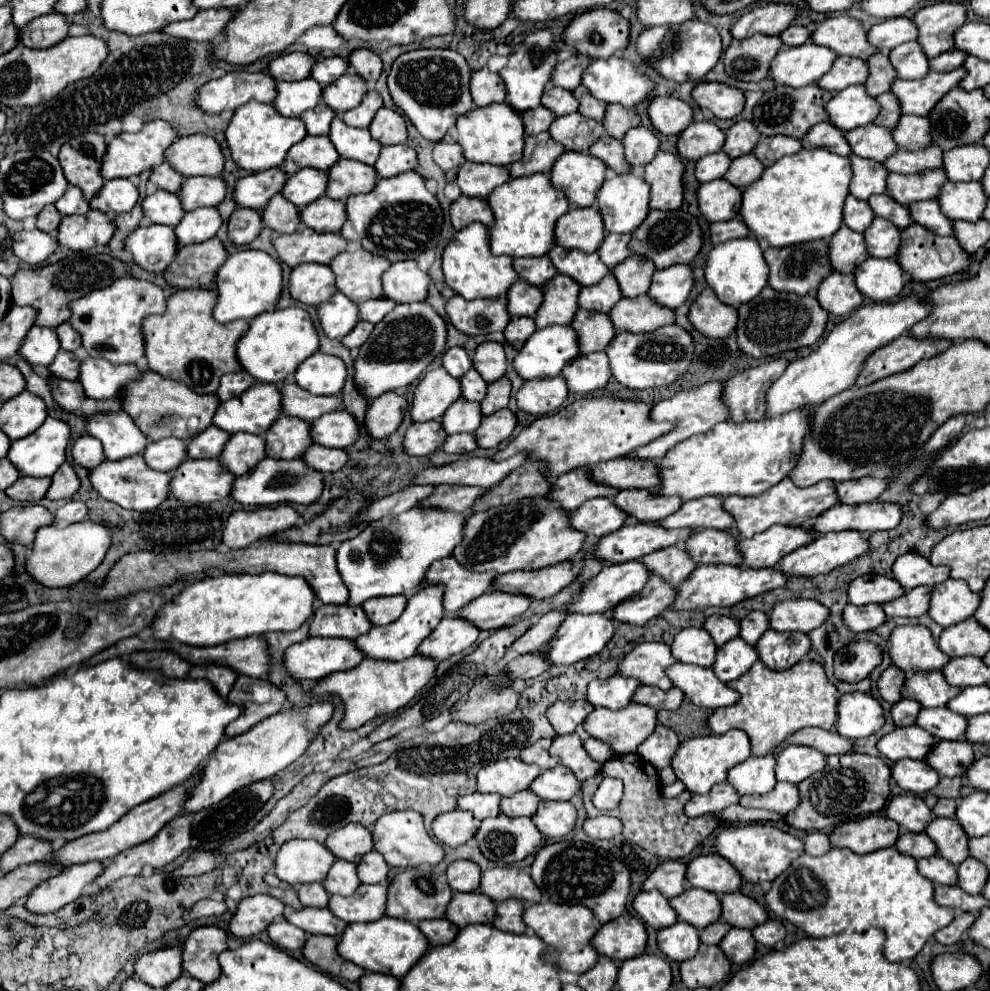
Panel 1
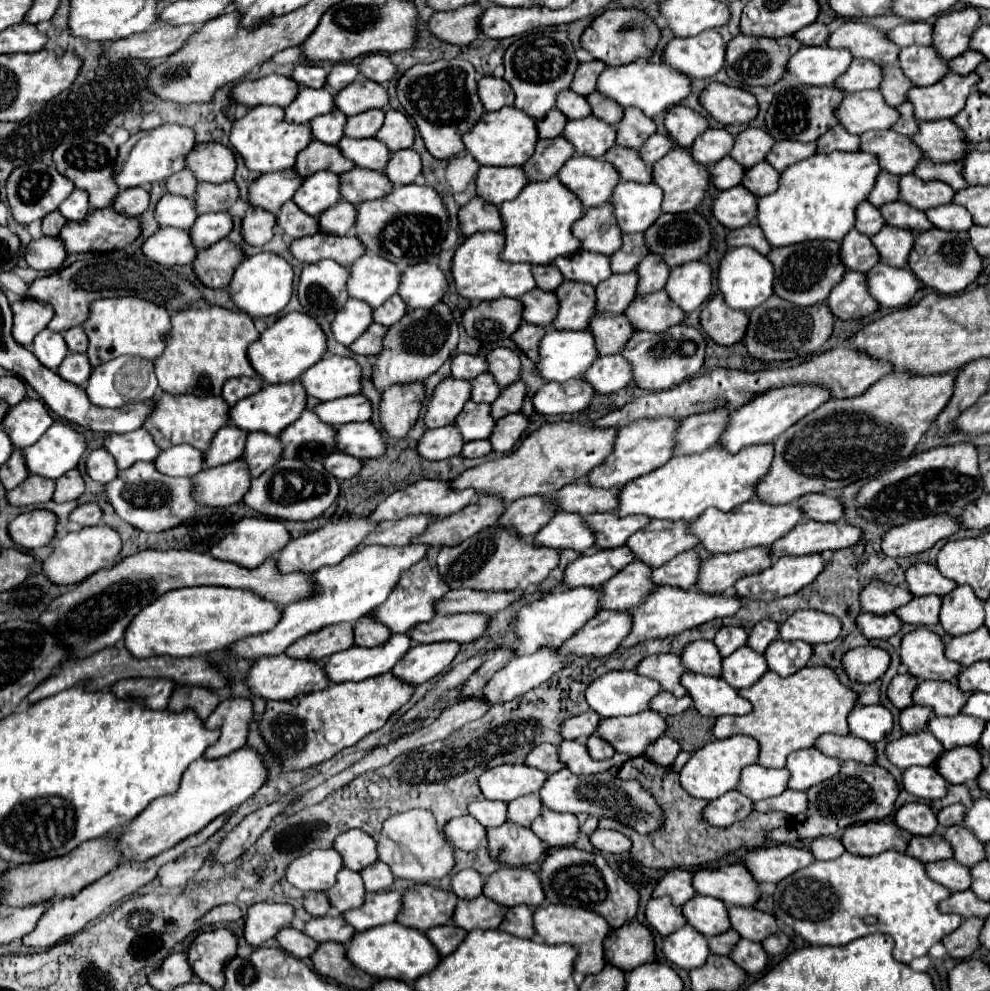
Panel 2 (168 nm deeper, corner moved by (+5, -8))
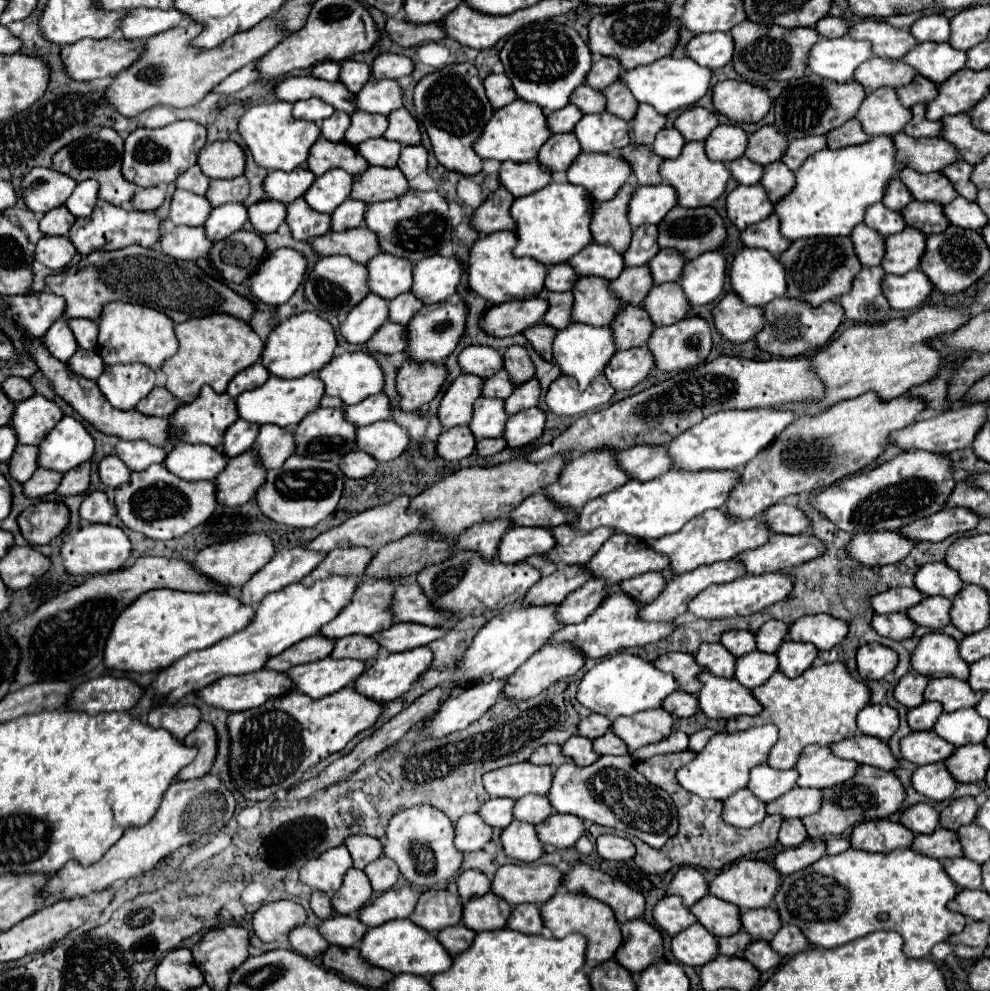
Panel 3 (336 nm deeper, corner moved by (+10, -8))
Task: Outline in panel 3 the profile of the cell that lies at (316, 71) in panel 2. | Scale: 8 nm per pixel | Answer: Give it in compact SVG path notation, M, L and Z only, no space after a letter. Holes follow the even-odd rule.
M320 62L312 68L314 78L322 78L322 80L330 80L330 82L338 80L338 72L340 72L338 62Z

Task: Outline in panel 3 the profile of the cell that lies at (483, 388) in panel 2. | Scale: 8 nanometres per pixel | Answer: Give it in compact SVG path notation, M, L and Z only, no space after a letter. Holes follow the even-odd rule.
M500 370L494 376L486 378L484 384L482 384L482 396L484 398L506 400L512 394L512 390L514 390L514 386L512 386L512 382L510 382L510 378L504 370Z

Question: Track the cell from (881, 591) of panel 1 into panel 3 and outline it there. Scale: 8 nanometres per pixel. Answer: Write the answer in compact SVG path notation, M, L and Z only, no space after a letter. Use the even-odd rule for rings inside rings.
M890 588L886 592L874 594L870 604L876 614L890 614L890 612L904 612L910 606L916 606L922 600L922 594L916 588Z

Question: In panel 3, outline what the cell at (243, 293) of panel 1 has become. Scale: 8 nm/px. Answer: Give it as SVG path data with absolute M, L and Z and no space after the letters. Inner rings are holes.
M278 248L264 258L258 270L248 278L248 290L264 304L280 306L296 292L304 280L306 258L292 248Z

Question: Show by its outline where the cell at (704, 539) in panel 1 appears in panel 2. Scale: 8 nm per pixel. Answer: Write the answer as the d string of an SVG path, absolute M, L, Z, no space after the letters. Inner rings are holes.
M687 550L667 564L655 568L651 572L651 582L657 586L673 586L687 590L695 584L695 578L699 574L699 560L693 550Z

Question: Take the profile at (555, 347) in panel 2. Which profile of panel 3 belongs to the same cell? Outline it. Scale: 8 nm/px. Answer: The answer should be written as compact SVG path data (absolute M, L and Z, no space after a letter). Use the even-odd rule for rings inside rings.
M568 324L564 330L558 330L552 342L552 354L556 364L560 366L562 374L574 376L580 384L580 388L586 388L594 376L602 372L602 368L608 364L608 360L614 356L616 348L612 342L612 332L608 326L596 328L586 324Z

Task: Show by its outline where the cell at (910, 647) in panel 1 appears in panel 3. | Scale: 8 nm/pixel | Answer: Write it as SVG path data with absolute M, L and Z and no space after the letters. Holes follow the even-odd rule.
M930 632L920 638L912 652L910 666L928 678L954 676L958 680L968 680L970 674L968 664L958 656L956 640L940 632Z

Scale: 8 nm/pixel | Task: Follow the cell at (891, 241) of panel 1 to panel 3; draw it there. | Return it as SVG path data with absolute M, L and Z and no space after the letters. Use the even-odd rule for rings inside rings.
M904 228L898 234L886 236L886 254L882 258L882 268L888 274L906 274L918 268L920 256L924 252L924 236L916 228Z

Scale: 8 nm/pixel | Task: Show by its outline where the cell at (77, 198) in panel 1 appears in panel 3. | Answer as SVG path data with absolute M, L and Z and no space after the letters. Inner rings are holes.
M84 180L76 186L70 200L66 200L66 208L76 218L90 216L96 200L98 200L98 182L96 180Z

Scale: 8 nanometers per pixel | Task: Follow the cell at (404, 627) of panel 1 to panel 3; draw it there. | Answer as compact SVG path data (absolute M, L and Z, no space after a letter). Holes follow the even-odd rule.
M328 656L316 662L290 668L288 674L300 692L308 694L310 698L322 698L352 684L366 668L368 664L362 664L362 660L336 660Z

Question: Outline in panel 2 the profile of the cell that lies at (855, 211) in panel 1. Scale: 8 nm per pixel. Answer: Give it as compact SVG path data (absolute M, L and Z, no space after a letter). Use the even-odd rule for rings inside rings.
M871 202L859 204L857 222L855 222L855 228L859 232L865 232L867 236L875 236L883 226L885 226L885 220L883 220L883 216L881 216L877 206L873 206Z

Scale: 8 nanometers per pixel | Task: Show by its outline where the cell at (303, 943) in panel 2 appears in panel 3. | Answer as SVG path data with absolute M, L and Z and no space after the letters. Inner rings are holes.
M298 926L288 934L288 942L292 946L294 952L306 956L306 958L316 958L322 952L326 952L326 948L330 946L316 928L308 928L308 926Z

